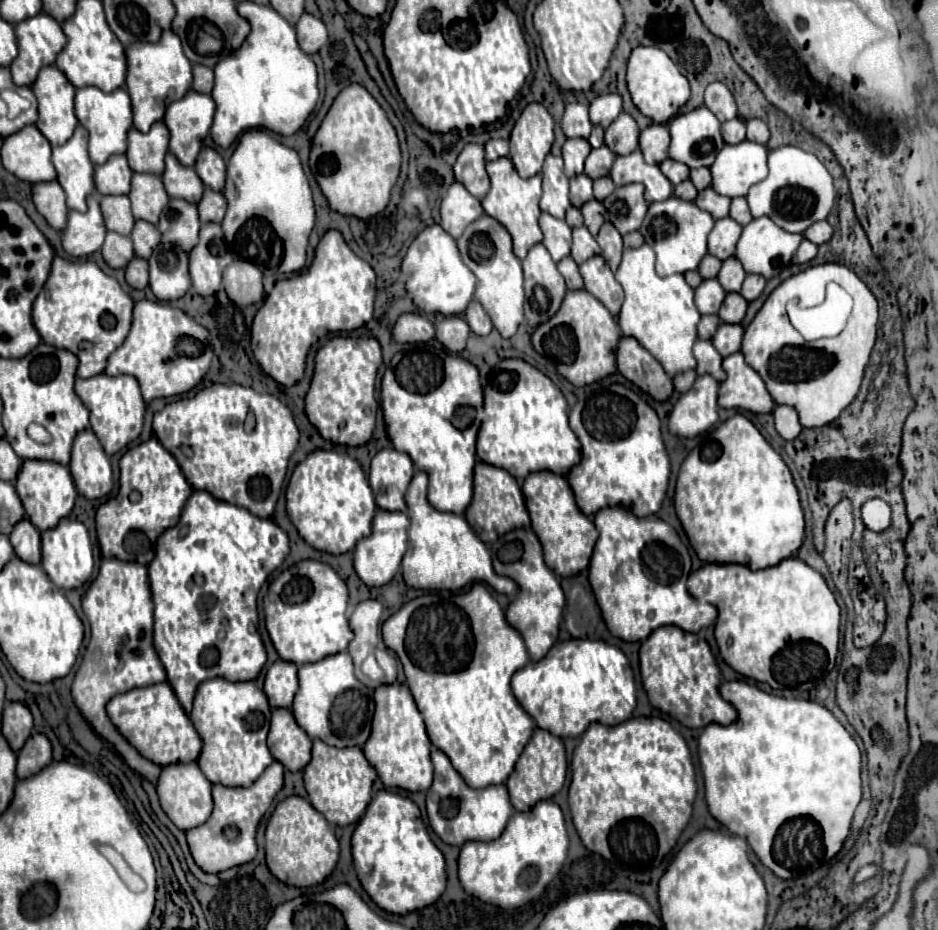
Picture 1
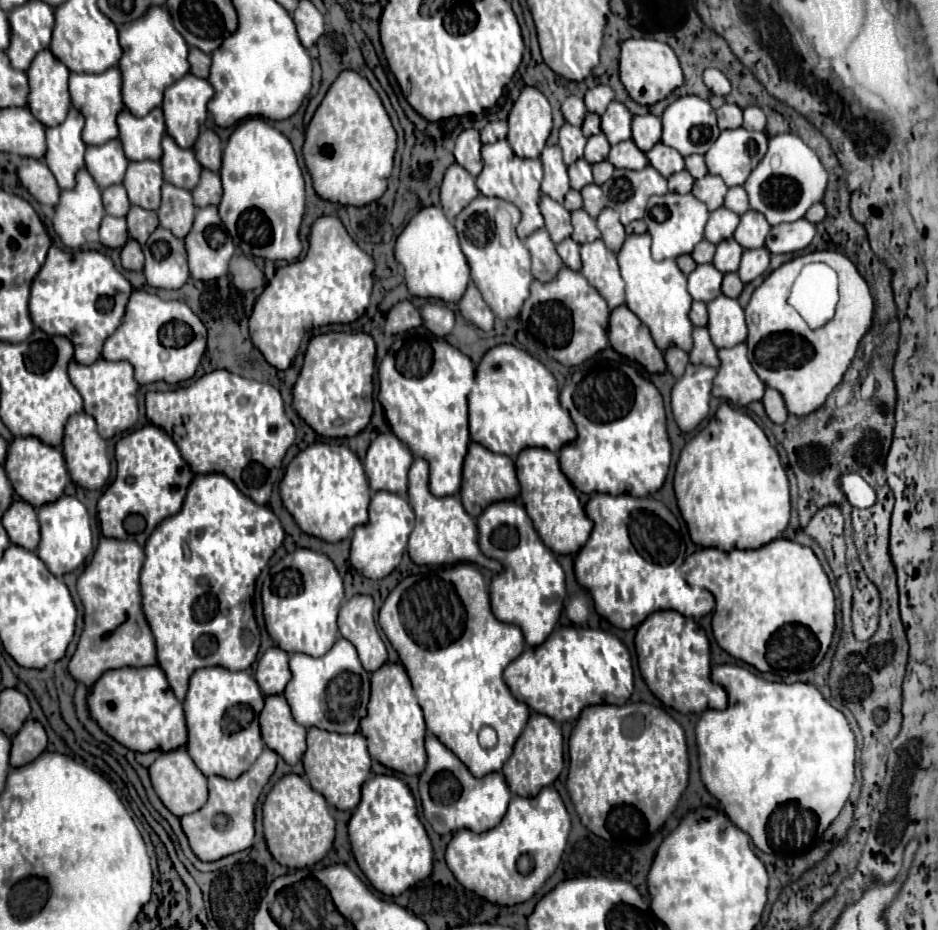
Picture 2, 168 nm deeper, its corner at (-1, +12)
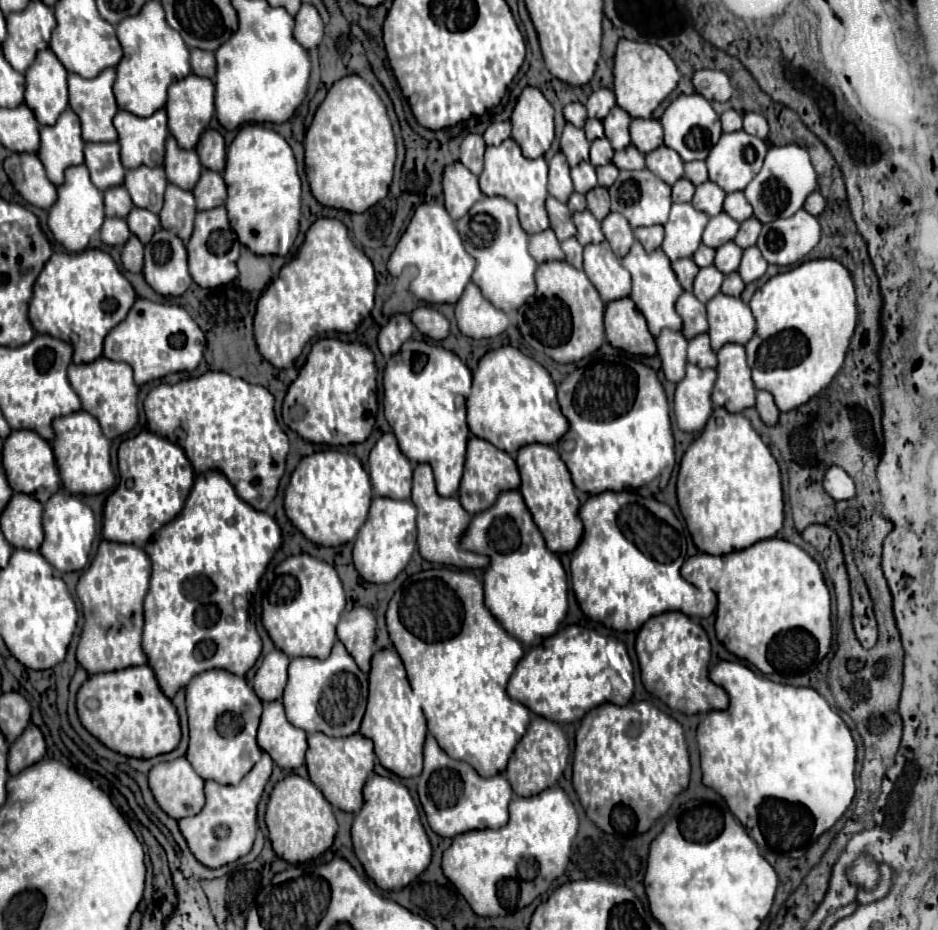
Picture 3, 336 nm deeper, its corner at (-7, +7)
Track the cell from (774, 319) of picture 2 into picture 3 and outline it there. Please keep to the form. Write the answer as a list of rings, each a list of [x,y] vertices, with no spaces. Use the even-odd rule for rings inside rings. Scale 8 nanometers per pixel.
[[[834,259],[806,261],[786,273],[778,273],[768,279],[752,295],[750,309],[756,319],[756,331],[744,347],[748,353],[748,365],[752,369],[752,381],[756,389],[772,393],[774,403],[780,411],[790,411],[808,403],[814,395],[824,391],[840,371],[848,351],[848,343],[856,329],[858,307],[850,271]]]

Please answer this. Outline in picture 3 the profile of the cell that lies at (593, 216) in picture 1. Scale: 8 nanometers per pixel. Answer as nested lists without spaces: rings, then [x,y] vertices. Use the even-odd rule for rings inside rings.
[[[594,187],[592,191],[586,193],[586,205],[588,211],[592,211],[592,215],[596,215],[596,219],[604,219],[610,213],[610,197],[608,197],[608,189],[606,187]]]

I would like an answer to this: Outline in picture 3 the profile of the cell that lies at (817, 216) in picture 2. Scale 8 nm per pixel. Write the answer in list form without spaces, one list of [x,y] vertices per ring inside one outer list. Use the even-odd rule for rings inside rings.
[[[812,191],[812,195],[808,195],[808,199],[804,201],[804,209],[812,215],[820,215],[824,211],[824,197],[820,195],[820,191]]]

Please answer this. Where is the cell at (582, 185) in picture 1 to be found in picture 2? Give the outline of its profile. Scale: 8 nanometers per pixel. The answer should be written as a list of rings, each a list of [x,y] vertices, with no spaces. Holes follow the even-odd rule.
[[[584,158],[574,162],[568,168],[568,174],[570,174],[570,186],[574,190],[582,190],[584,186],[588,186],[592,182],[592,168],[590,168],[590,164]]]

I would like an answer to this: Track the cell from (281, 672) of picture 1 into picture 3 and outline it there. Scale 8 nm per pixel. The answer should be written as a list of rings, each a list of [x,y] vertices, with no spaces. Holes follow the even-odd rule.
[[[274,649],[264,657],[260,669],[254,675],[254,685],[252,685],[260,701],[266,703],[282,697],[288,681],[288,673],[286,673],[288,663],[290,663],[290,657],[284,655],[280,649]]]

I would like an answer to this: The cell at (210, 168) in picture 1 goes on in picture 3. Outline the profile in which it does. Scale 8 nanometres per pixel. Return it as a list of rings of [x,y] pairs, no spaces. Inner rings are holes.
[[[206,129],[200,137],[200,143],[196,145],[196,153],[200,155],[200,161],[206,169],[222,173],[226,167],[226,145],[224,137],[216,129]]]

